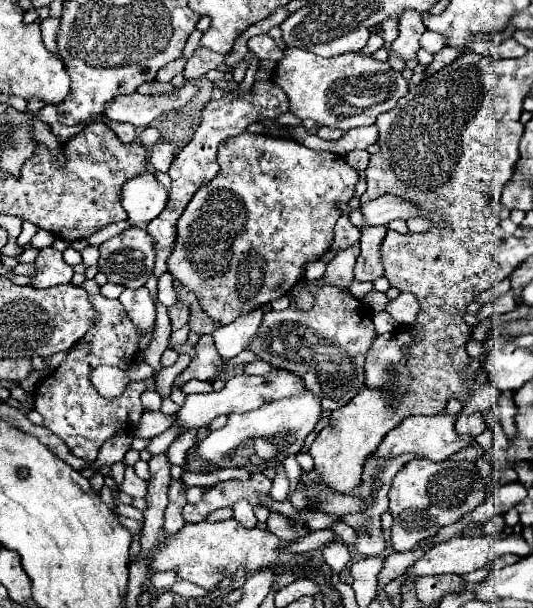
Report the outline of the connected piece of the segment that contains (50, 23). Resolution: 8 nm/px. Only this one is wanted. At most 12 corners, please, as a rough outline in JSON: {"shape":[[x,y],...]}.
{"shape":[[61,17],[40,24],[45,47],[57,57],[56,35]]}

